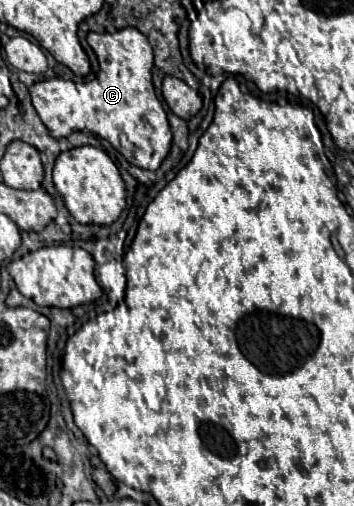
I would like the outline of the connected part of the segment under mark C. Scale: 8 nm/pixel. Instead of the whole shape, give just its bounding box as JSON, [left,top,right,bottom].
[30,28,172,170]

